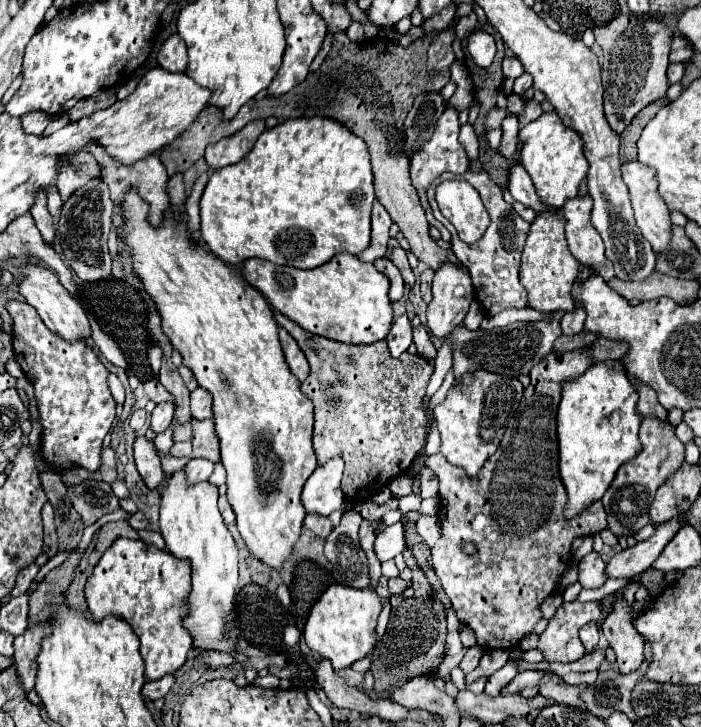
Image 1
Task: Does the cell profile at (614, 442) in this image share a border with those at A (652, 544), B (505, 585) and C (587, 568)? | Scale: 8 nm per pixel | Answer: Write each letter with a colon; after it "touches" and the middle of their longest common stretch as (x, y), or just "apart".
A: apart
B: touches (558, 454)
C: apart

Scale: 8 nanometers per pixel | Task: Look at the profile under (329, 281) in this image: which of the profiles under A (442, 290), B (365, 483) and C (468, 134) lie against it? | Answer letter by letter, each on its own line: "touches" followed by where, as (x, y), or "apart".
A: apart
B: touches (323, 335)
C: apart

